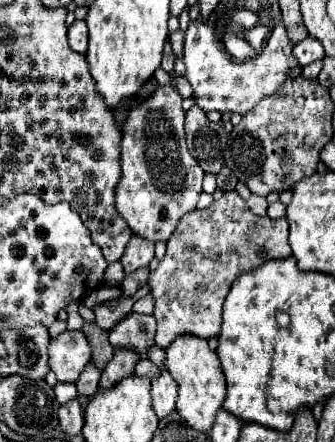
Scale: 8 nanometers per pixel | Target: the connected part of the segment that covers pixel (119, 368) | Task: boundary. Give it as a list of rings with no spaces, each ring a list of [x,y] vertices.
[[[115,350],[113,360],[105,366],[105,370],[101,372],[101,380],[99,380],[99,388],[113,388],[117,382],[121,382],[127,376],[133,376],[137,358],[133,358],[133,354],[129,354],[129,350]]]

